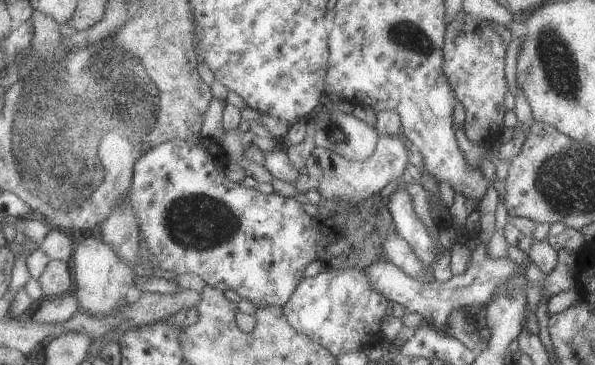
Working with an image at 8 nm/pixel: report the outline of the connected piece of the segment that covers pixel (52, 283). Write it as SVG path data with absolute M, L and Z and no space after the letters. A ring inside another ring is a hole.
M51 260L38 279L48 298L72 294L74 289L73 266L68 261Z

